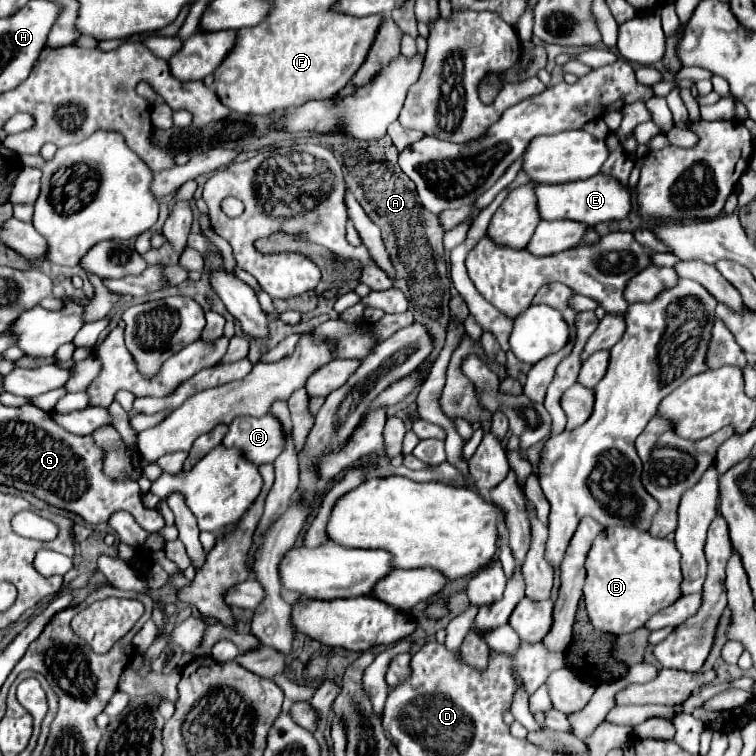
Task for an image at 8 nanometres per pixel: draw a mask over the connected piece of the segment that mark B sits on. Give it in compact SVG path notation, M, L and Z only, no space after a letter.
M610 527L606 533L602 531L586 557L586 585L584 585L584 601L586 611L590 617L590 623L594 629L612 633L612 635L624 635L640 629L646 625L646 621L662 611L664 607L670 607L682 597L680 591L682 573L680 573L680 555L672 541L668 539L654 539L646 531L638 531L634 527Z

